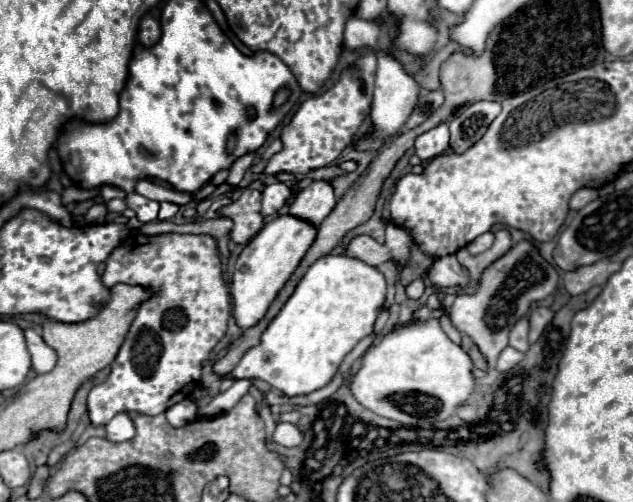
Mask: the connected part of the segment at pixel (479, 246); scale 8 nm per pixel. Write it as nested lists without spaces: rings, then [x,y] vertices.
[[[488,231],[488,233],[482,233],[480,237],[476,237],[472,243],[468,243],[466,247],[468,247],[468,251],[472,253],[472,255],[478,255],[478,253],[484,253],[486,249],[490,249],[490,245],[494,243],[494,233],[492,231]]]

